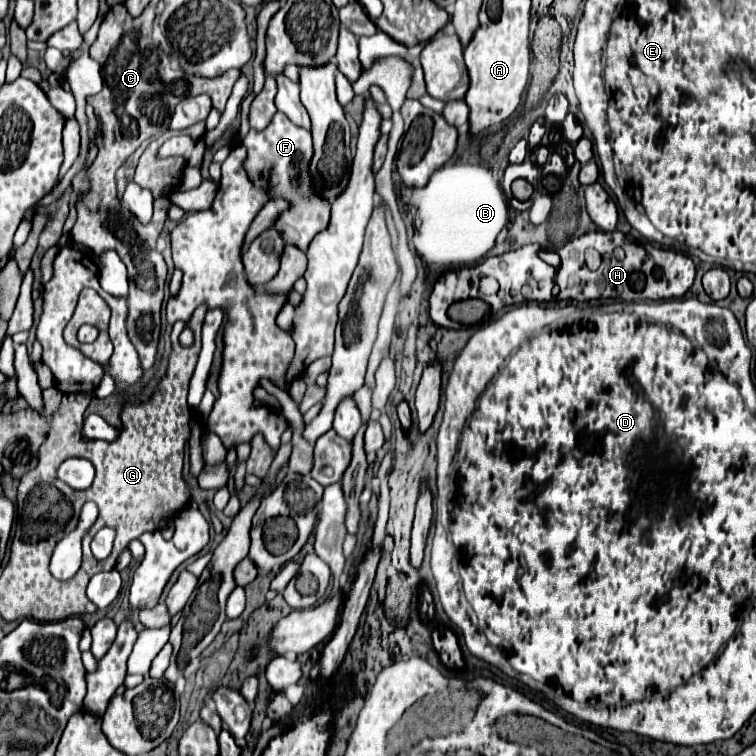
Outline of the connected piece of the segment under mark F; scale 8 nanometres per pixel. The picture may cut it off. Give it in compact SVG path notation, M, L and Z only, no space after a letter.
M275 113L273 121L267 125L265 131L249 131L245 137L247 159L245 159L245 171L249 173L249 179L253 185L263 185L269 193L269 199L285 199L287 209L279 215L273 229L279 231L281 239L285 243L297 245L301 251L309 247L309 241L329 225L329 211L331 203L317 195L313 191L313 185L309 181L309 163L313 157L313 141L311 133L305 133L305 129L297 129L283 113Z

